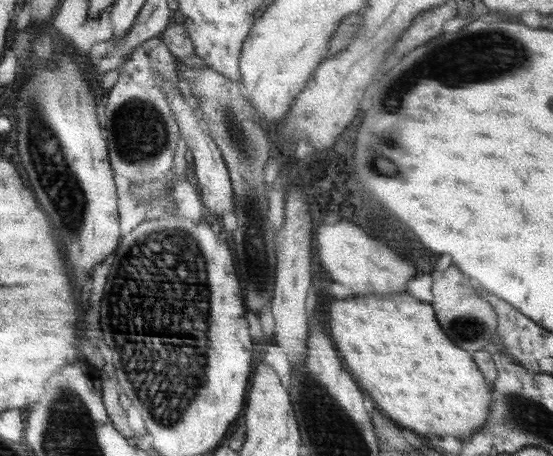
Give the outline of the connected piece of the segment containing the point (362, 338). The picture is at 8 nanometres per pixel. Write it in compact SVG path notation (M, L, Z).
M411 295L355 297L345 301L329 301L327 325L331 329L329 333L337 355L391 421L419 435L451 435L465 439L487 421L491 385L485 383L483 375L471 361L471 355L445 337L433 313L435 309L431 309L429 303L417 301Z

